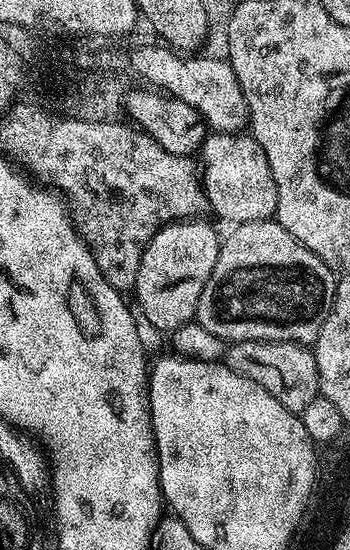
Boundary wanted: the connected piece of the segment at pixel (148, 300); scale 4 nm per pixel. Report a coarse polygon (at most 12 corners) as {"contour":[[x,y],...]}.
{"contour":[[204,219],[143,250],[136,307],[171,334],[197,315],[222,241]]}

